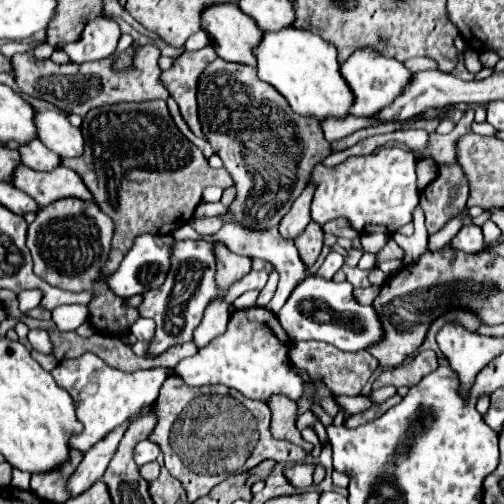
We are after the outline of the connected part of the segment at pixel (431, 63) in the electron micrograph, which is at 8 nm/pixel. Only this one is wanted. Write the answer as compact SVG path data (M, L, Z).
M411 58L411 60L405 62L405 66L411 68L411 72L417 72L417 70L435 70L437 68L435 60L431 60L431 58Z

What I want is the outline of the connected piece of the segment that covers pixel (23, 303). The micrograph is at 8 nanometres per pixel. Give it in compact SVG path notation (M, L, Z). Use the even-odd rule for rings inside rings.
M25 290L19 294L19 310L21 312L33 310L35 306L39 306L39 302L41 302L41 292L37 292L37 290Z

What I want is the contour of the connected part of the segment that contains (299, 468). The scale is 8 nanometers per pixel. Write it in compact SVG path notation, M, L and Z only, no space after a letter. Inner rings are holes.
M295 464L285 470L285 476L289 478L289 482L293 486L307 488L313 482L313 470L315 470L315 466L311 466L311 464Z

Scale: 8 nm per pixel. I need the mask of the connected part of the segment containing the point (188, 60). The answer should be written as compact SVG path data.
M205 46L195 52L183 52L175 60L173 68L165 70L161 74L165 88L175 98L185 122L197 136L203 136L201 124L197 118L197 102L195 102L197 84L199 84L199 76L207 68L207 64L211 64L211 60L215 60L215 58L217 58L217 52L211 46Z

